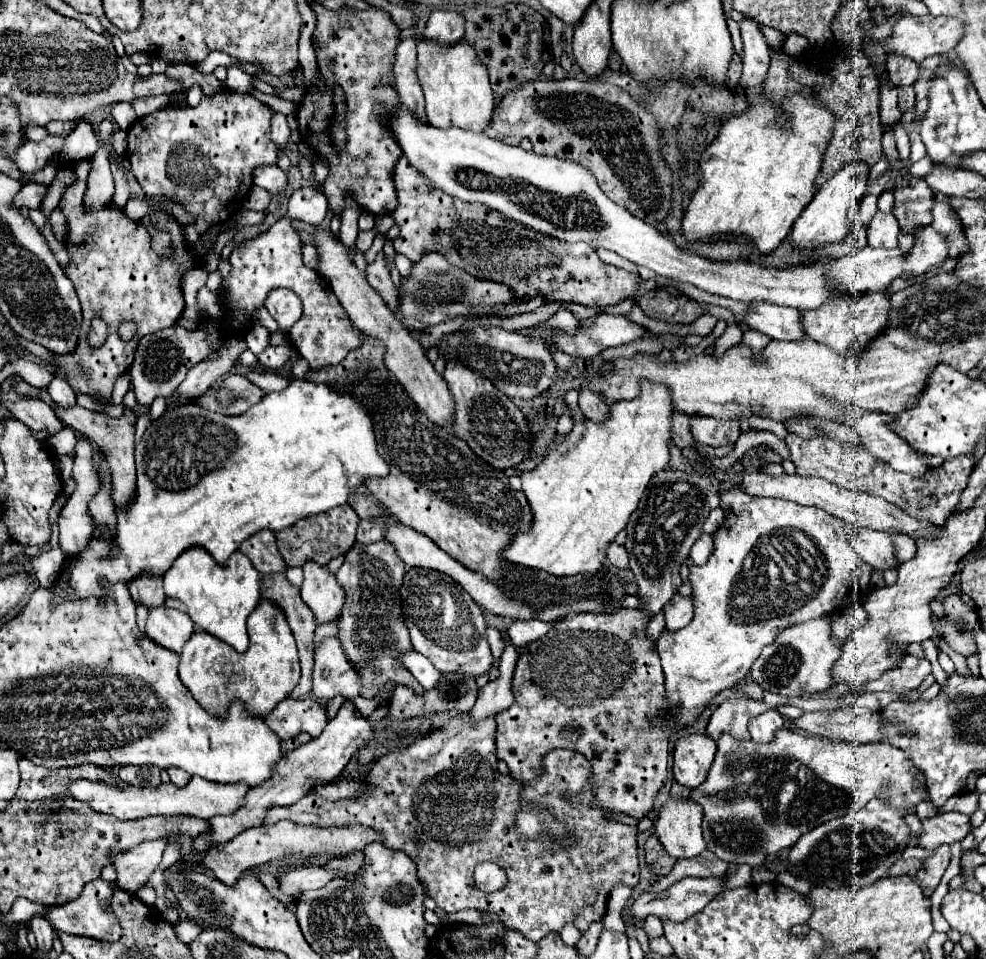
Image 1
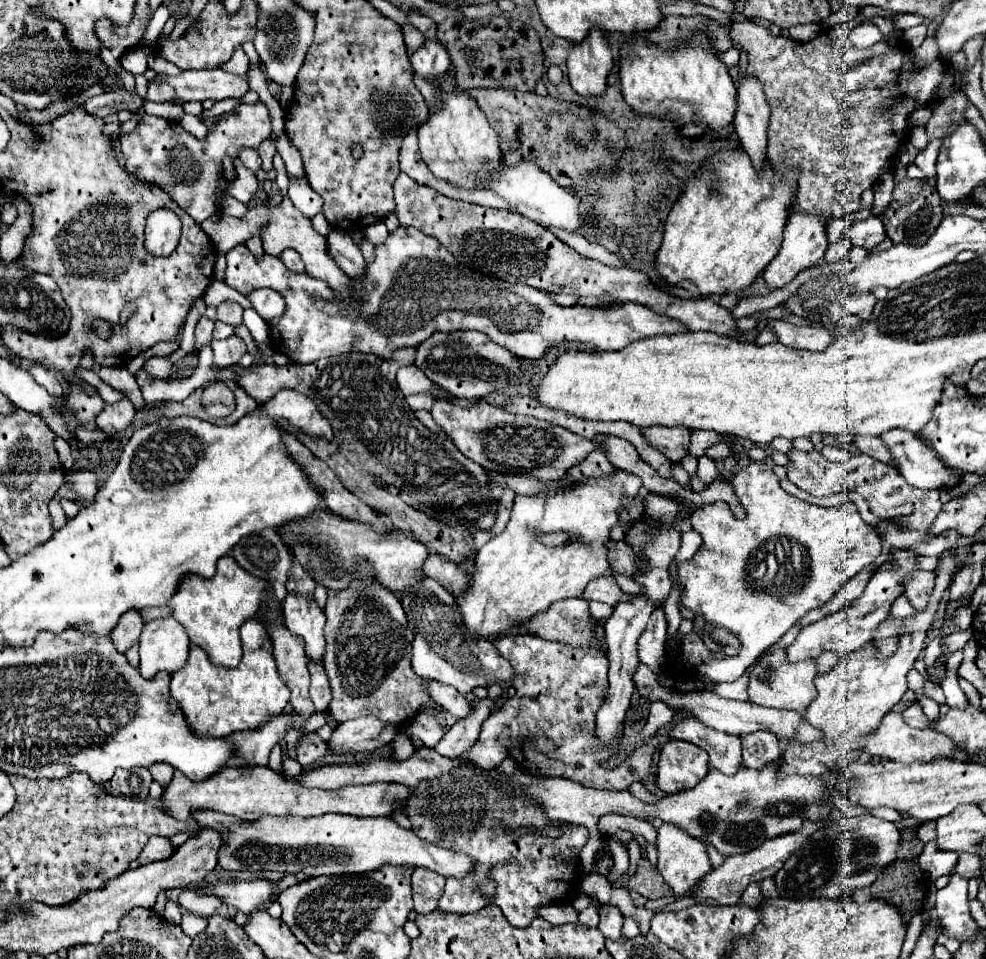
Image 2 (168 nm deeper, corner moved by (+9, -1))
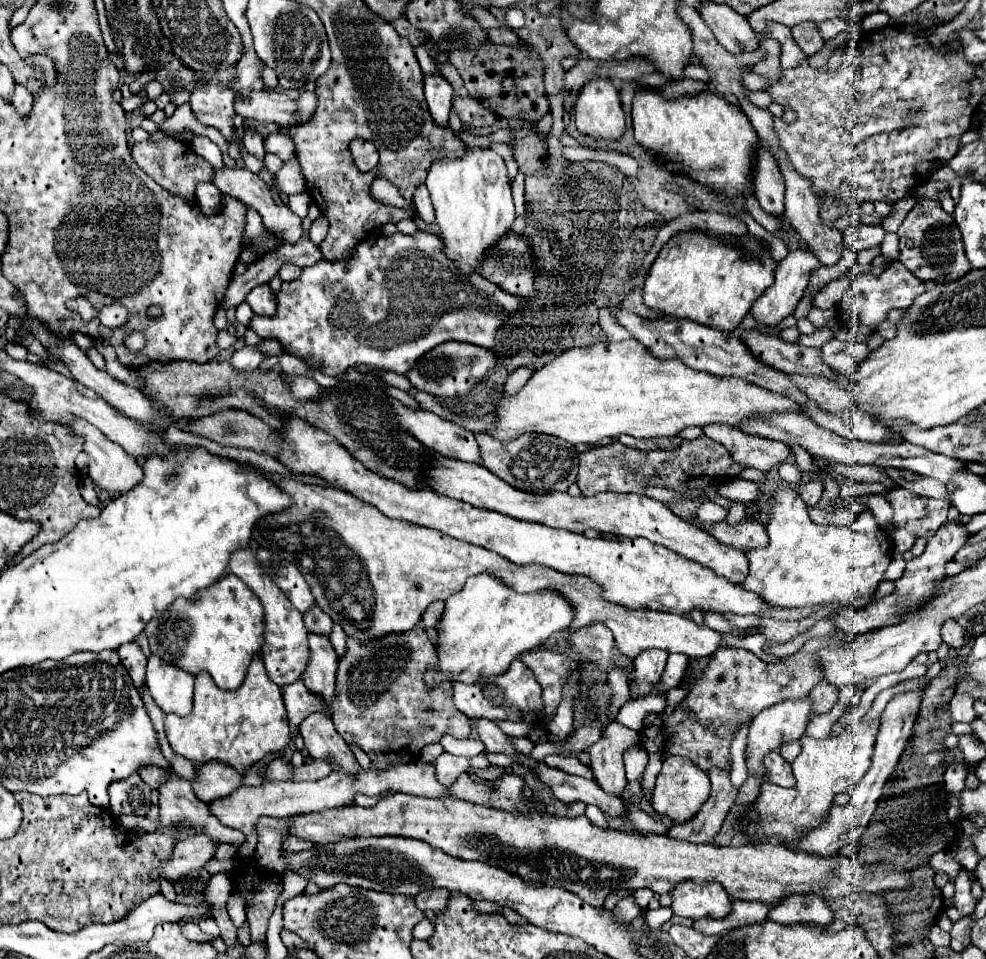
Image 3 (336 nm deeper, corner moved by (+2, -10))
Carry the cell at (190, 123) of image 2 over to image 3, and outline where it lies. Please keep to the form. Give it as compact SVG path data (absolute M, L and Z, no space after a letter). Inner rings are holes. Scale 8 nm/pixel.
M196 137L190 145L192 145L194 153L200 153L200 155L202 155L214 169L222 169L222 167L224 167L220 149L218 149L208 137Z

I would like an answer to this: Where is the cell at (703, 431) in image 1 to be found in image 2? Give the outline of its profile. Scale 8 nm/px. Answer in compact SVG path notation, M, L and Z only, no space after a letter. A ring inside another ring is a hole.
M651 426L643 430L649 444L659 448L669 460L679 462L689 448L691 430L685 428L665 428L665 426Z

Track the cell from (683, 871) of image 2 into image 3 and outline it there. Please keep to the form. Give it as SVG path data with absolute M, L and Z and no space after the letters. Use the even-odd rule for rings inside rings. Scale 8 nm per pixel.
M684 881L676 885L672 895L674 913L680 917L688 917L692 921L702 917L724 919L732 913L732 903L720 883L696 885L694 881Z

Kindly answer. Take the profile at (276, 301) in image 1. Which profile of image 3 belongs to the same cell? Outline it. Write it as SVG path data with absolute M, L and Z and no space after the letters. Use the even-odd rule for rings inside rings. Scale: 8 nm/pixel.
M260 285L246 295L246 303L252 307L256 315L274 315L276 313L276 297L270 285Z

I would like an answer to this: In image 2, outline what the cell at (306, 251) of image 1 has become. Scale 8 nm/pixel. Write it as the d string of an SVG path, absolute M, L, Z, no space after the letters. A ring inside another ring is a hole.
M283 250L281 260L283 260L283 264L285 264L291 272L297 272L297 274L305 272L305 266L303 266L303 262L301 262L301 258L299 258L299 254L297 254L295 250Z

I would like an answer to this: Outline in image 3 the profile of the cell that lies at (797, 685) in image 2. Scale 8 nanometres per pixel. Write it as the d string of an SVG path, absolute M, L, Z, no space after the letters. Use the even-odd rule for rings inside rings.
M798 699L798 701L784 701L772 707L766 707L748 729L748 745L746 745L746 767L750 777L768 777L768 771L764 769L764 757L772 751L780 751L780 745L796 741L804 735L808 725L808 713L810 713L810 699Z

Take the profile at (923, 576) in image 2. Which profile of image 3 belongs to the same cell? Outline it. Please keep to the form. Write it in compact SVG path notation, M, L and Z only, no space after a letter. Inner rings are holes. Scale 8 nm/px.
M948 621L948 623L944 623L942 639L944 639L944 643L946 643L948 647L960 649L960 647L966 643L968 635L966 635L966 629L964 629L958 621Z

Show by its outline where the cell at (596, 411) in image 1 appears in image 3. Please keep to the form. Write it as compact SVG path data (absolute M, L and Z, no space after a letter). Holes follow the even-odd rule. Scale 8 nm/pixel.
M744 519L742 523L730 527L726 523L716 523L710 529L712 537L716 537L720 543L736 547L740 551L748 551L748 549L758 549L758 547L766 547L768 545L768 535L764 525L752 521L752 519Z

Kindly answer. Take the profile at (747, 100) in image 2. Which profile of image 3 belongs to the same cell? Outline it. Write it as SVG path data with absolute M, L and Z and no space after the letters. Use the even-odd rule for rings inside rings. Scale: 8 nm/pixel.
M762 145L756 153L754 195L768 215L780 217L784 213L784 177L772 159L772 153Z

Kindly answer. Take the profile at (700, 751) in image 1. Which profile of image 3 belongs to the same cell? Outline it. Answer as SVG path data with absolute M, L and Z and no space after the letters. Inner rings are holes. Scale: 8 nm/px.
M668 757L662 763L662 771L660 771L660 775L656 779L656 787L652 791L652 807L658 815L668 817L674 823L684 823L684 821L692 819L692 815L696 815L696 811L700 811L700 807L704 805L708 795L710 795L710 779L702 769L698 769L684 757Z

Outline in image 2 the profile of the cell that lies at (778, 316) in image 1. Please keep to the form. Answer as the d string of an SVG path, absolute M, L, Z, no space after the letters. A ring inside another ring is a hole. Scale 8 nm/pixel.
M769 320L769 330L777 336L777 340L791 348L803 350L825 350L827 344L833 340L831 332L825 326L795 326L787 320Z

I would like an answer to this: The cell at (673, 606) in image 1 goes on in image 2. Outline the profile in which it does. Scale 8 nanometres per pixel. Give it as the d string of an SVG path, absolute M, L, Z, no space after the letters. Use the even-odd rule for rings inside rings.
M657 608L651 614L651 620L639 638L639 660L647 666L653 666L655 672L663 672L665 640L667 640L667 618L663 608Z

